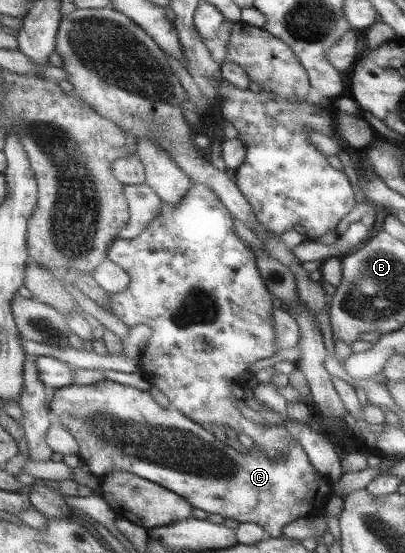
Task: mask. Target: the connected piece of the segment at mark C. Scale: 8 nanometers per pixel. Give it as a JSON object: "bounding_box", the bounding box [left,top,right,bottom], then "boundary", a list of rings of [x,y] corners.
{"bounding_box":[50,378,334,537],"boundary":[[[104,378],[104,380],[97,384],[74,385],[72,383],[69,386],[60,389],[52,389],[52,391],[53,399],[52,403],[50,403],[50,409],[53,411],[53,418],[56,421],[60,421],[60,424],[64,424],[66,429],[70,430],[70,433],[76,437],[79,446],[81,447],[79,457],[82,461],[87,463],[90,473],[94,474],[96,477],[103,478],[107,473],[112,473],[116,470],[130,471],[139,477],[144,477],[144,479],[148,479],[153,483],[158,483],[163,487],[175,491],[178,495],[183,495],[195,508],[203,509],[210,514],[216,513],[222,515],[222,517],[234,519],[239,523],[252,522],[261,524],[271,537],[282,537],[282,535],[284,535],[284,527],[286,527],[288,523],[292,523],[300,518],[319,515],[319,513],[324,510],[326,499],[334,494],[334,480],[328,476],[324,476],[322,472],[319,472],[314,465],[312,465],[308,452],[306,452],[302,443],[298,440],[292,440],[292,444],[290,444],[290,448],[288,448],[288,456],[286,456],[284,460],[274,460],[274,458],[270,458],[270,456],[266,454],[266,450],[264,450],[262,446],[258,445],[254,445],[254,447],[248,449],[246,453],[236,451],[234,447],[230,447],[230,445],[225,442],[219,441],[218,437],[216,437],[210,429],[196,423],[192,418],[184,414],[183,411],[172,406],[162,407],[162,405],[158,405],[158,403],[154,401],[154,397],[152,397],[148,391],[132,387],[132,385],[122,385],[122,383],[116,383],[116,381],[110,381]]]}

